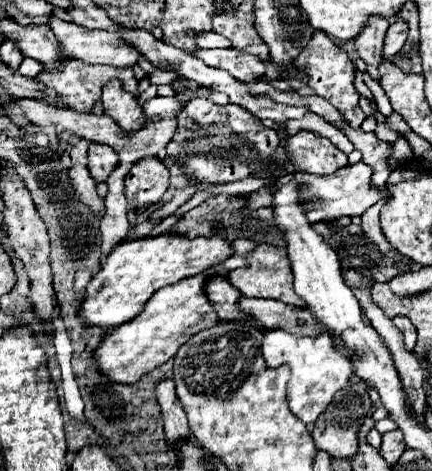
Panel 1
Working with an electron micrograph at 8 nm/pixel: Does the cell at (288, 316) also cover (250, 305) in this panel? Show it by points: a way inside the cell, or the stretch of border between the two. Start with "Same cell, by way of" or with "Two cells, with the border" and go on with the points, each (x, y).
Same cell, by way of (269, 318)

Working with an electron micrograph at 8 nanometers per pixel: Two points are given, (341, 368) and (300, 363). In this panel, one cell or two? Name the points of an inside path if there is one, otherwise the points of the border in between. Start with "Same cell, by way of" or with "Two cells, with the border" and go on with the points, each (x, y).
Same cell, by way of (299, 364)

